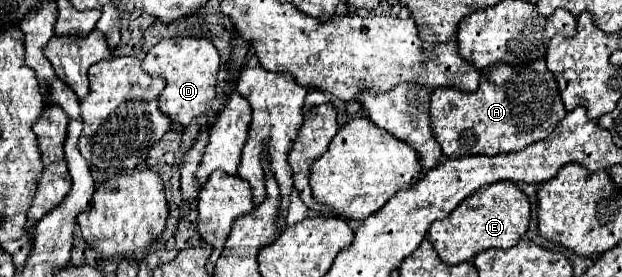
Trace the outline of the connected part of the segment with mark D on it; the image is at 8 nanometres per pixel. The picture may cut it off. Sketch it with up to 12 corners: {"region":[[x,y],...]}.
{"region":[[205,38],[161,40],[143,68],[167,80],[161,112],[187,126],[215,98],[221,60]]}

